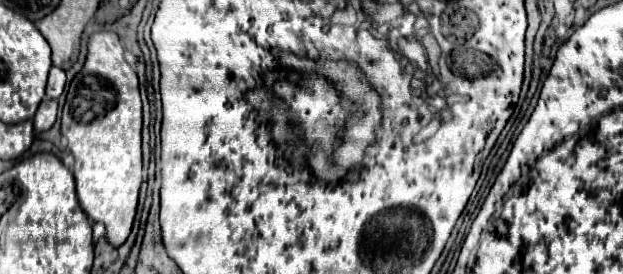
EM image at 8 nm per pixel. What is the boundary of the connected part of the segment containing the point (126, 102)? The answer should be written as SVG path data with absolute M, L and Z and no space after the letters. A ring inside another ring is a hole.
M97 32L89 38L89 54L85 60L83 70L71 80L69 92L67 92L67 100L63 106L63 114L61 114L61 134L67 138L67 146L75 158L73 164L73 176L75 176L75 184L77 184L77 198L79 204L83 208L83 212L93 220L93 222L103 222L107 228L107 240L111 242L111 246L121 246L133 226L133 218L135 218L135 210L137 210L137 196L139 196L139 188L141 188L141 96L139 96L139 82L137 82L137 74L133 72L133 68L127 64L125 60L125 50L119 42L119 36L115 32Z

